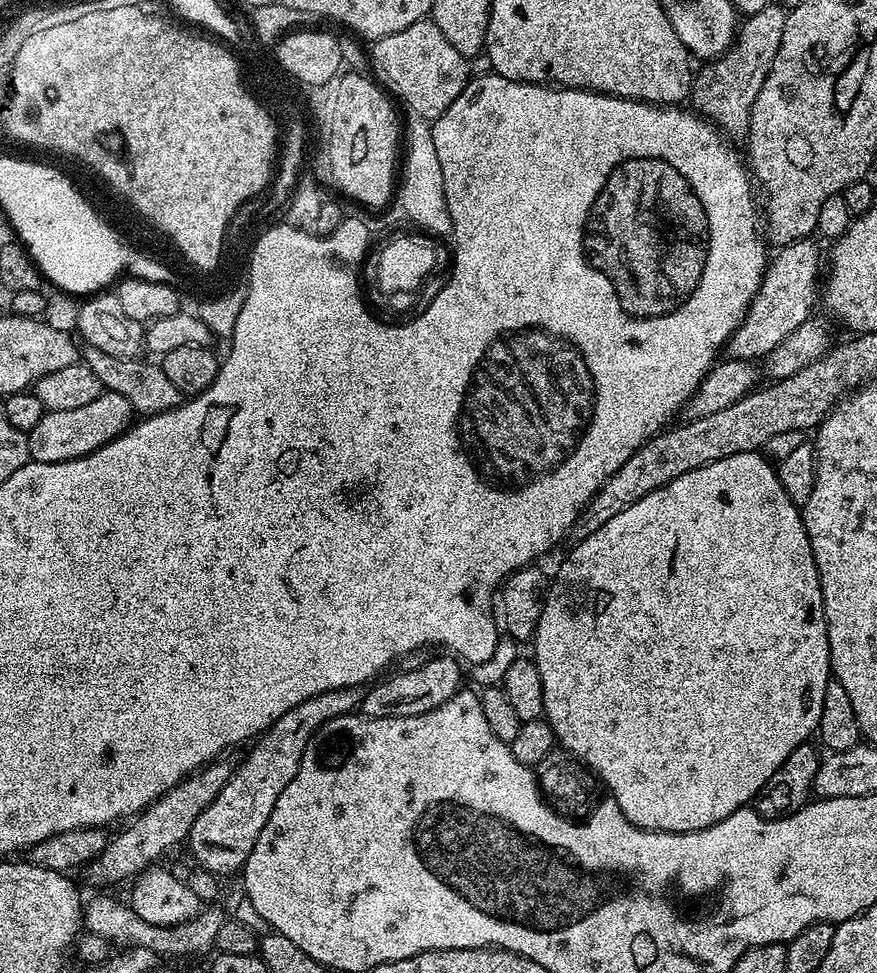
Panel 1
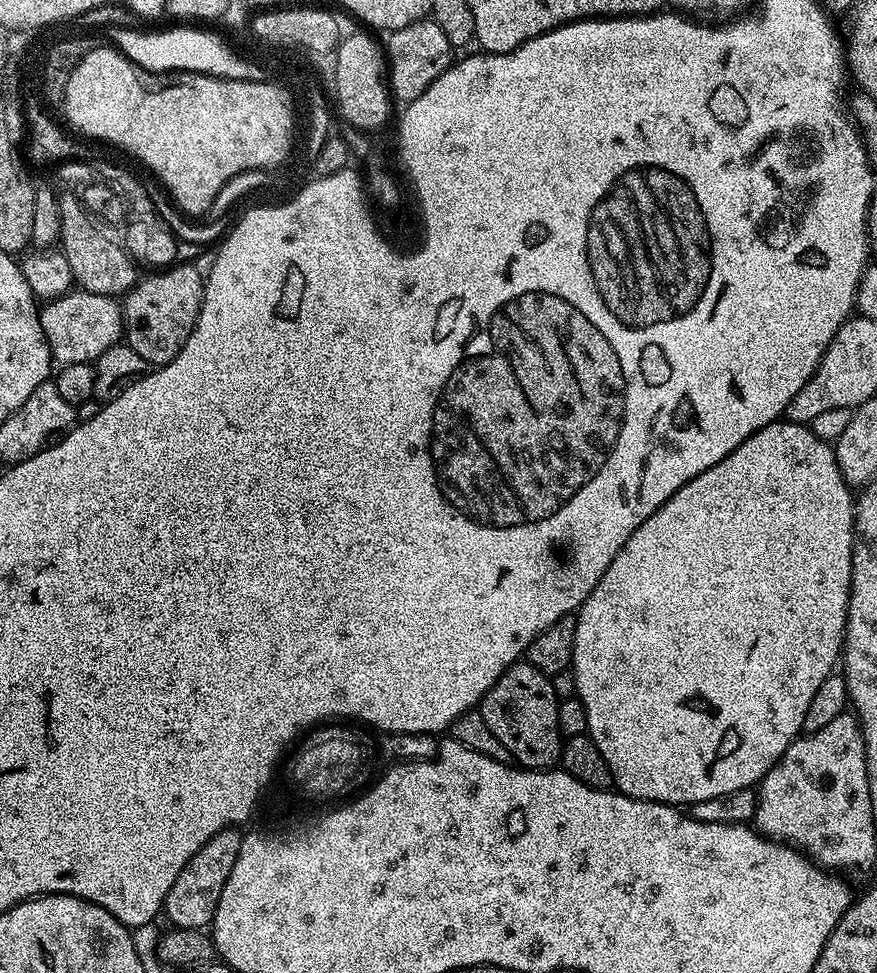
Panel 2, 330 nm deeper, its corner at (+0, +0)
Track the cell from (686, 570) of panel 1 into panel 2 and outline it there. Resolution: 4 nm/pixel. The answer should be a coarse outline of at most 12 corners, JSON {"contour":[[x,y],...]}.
{"contour":[[767,424],[626,538],[570,671],[615,787],[759,785],[842,656],[835,447]]}

